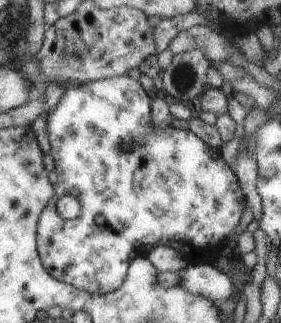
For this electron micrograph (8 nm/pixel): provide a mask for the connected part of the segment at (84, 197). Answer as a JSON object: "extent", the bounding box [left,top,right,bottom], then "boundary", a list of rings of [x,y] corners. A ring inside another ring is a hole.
{"extent":[36,74,247,294],"boundary":[[[129,74],[122,76],[113,76],[100,80],[89,80],[81,84],[72,83],[71,87],[65,92],[60,102],[49,111],[47,120],[48,137],[51,145],[50,154],[55,161],[55,171],[58,175],[58,181],[54,185],[55,193],[45,209],[40,213],[36,231],[36,244],[38,252],[45,266],[47,273],[59,281],[71,284],[79,289],[91,292],[93,294],[107,294],[116,290],[126,278],[127,270],[132,256],[137,249],[144,245],[169,246],[179,250],[188,261],[192,263],[207,262],[212,257],[218,257],[220,249],[224,244],[224,239],[231,235],[235,226],[239,223],[242,211],[247,206],[245,192],[234,174],[232,167],[226,165],[222,154],[216,149],[208,146],[199,137],[195,136],[191,130],[178,130],[169,126],[168,128],[158,130],[151,123],[151,99],[141,86],[139,80],[130,77]],[[70,194],[75,196],[81,204],[81,211],[73,223],[59,215],[56,203],[60,197]],[[103,215],[106,223],[109,225],[108,231],[103,231],[100,225],[95,222],[95,217]]]}

